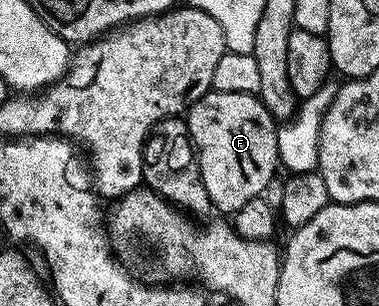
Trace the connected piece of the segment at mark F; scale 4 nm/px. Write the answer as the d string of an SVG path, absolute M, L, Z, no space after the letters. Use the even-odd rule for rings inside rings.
M210 91L200 96L187 109L189 138L193 142L193 151L197 153L199 174L203 178L203 186L207 186L209 200L219 213L232 214L246 202L251 202L256 196L262 195L265 187L273 180L273 175L279 172L277 159L278 121L265 108L264 102L251 94L223 94Z

